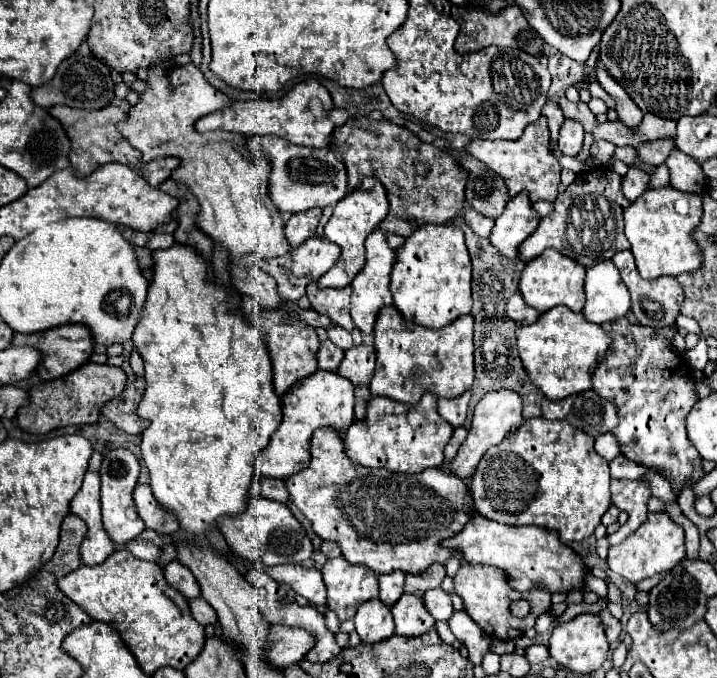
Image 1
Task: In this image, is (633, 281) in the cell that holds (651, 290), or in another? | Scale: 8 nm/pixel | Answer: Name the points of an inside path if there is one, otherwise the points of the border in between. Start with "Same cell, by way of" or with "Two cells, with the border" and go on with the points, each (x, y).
Same cell, by way of (642, 290)

